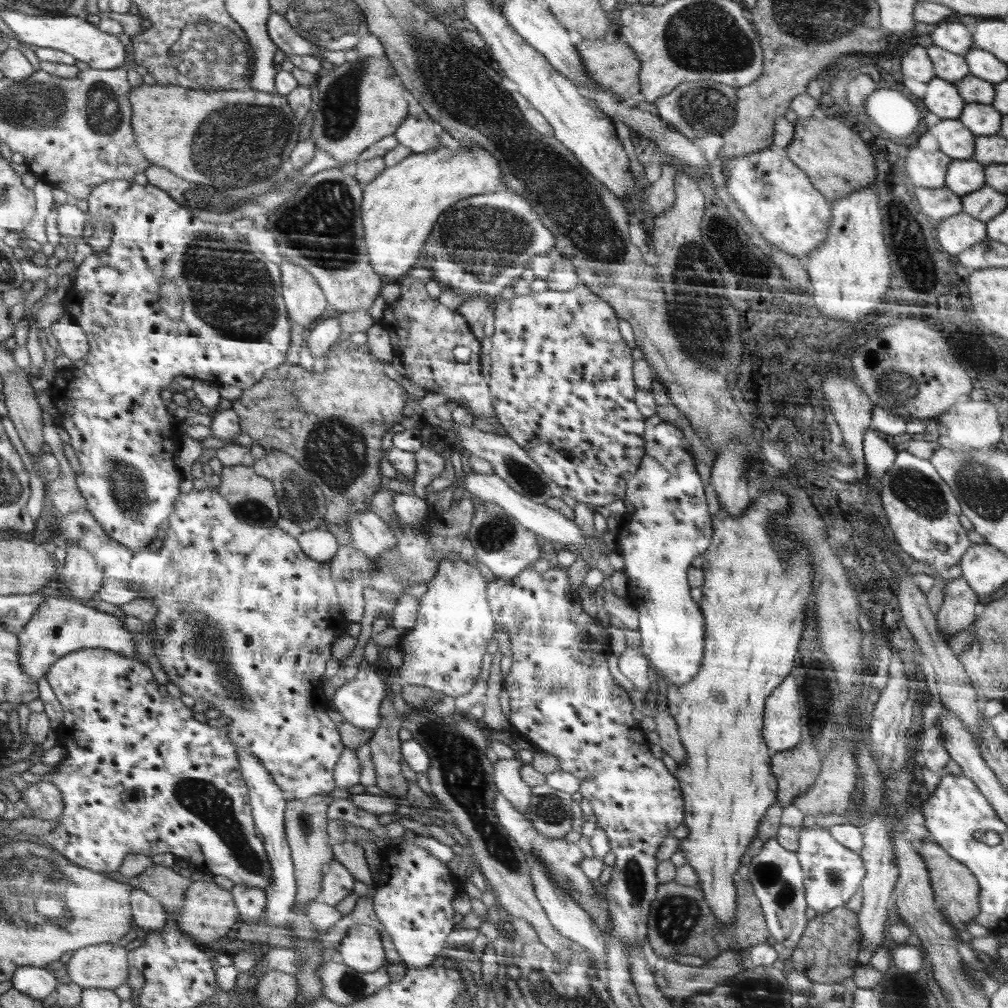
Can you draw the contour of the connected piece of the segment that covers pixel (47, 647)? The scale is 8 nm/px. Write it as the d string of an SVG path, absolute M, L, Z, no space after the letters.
M55 591L44 605L40 606L26 630L19 634L21 640L21 663L26 672L37 682L48 676L54 664L70 653L86 648L107 648L124 656L139 659L136 634L128 632L122 618L101 612L96 607L84 605L78 599L56 596Z

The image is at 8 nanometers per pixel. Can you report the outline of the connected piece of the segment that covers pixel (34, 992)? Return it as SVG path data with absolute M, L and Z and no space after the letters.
M24 967L12 980L14 987L36 1000L50 1003L61 985L58 977L45 967Z

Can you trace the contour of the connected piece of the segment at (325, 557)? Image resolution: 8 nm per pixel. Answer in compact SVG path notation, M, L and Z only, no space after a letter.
M328 530L303 532L296 540L300 542L306 556L317 561L330 561L340 550L340 541Z

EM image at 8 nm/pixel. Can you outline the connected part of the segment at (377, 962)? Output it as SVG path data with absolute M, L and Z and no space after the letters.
M356 924L348 929L346 937L338 945L338 958L359 972L374 972L384 966L386 956L376 928Z

